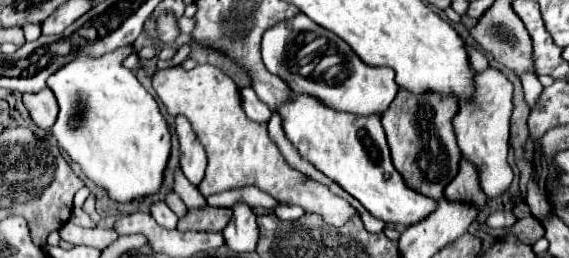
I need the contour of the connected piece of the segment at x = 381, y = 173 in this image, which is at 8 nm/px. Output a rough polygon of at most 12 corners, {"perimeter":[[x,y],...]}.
{"perimeter":[[292,93],[300,155],[376,219],[408,227],[438,207],[394,169],[376,115]]}

